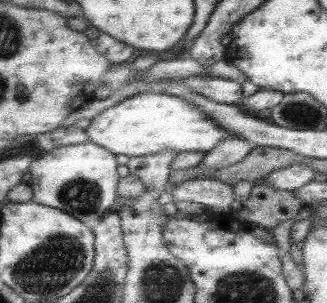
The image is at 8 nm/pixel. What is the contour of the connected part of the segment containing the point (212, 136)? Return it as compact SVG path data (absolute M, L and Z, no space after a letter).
M142 92L115 103L101 111L85 129L90 143L104 147L116 155L130 158L144 154L154 155L159 151L176 153L199 151L206 153L224 138L240 138L226 131L210 115L199 110L194 103L174 95L158 92Z

